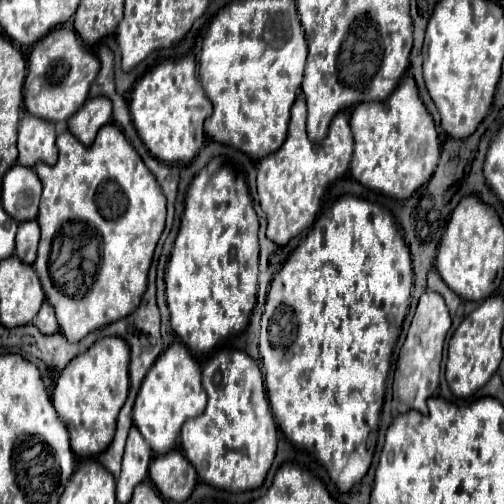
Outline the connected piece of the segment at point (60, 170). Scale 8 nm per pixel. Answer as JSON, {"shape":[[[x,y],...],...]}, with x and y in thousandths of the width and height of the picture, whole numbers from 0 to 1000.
{"shape":[[[226,246],[198,254],[183,294],[167,294],[135,258],[115,266],[111,286],[119,298],[111,329],[79,321],[67,333],[87,373],[75,425],[83,472],[67,532],[91,595],[111,619],[119,659],[127,659],[139,679],[159,679],[179,659],[242,635],[274,611],[290,579],[306,496],[329,444],[329,393],[302,341]]]}

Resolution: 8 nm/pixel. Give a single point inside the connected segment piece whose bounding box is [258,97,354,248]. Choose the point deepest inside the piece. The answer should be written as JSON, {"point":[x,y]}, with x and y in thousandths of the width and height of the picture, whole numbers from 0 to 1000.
{"point":[579,359]}

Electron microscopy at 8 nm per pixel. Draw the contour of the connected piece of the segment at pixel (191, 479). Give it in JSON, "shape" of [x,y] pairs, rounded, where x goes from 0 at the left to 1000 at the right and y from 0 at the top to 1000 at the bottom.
{"shape":[[[357,893],[310,905],[298,921],[294,948],[313,968],[321,988],[341,996],[373,992],[393,956],[389,933],[381,921],[373,921],[373,913],[365,913],[365,901]]]}

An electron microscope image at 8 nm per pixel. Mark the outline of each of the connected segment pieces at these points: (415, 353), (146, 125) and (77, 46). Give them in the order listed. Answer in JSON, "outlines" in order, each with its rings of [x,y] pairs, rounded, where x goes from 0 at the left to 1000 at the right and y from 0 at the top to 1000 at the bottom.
{"outlines":[[[[849,575],[833,591],[825,607],[821,635],[813,643],[806,679],[794,694],[786,734],[782,734],[782,794],[786,794],[786,821],[802,821],[813,813],[829,813],[845,821],[845,794],[869,786],[869,746],[873,746],[873,714],[877,714],[877,687],[885,659],[893,655],[893,623],[885,599],[873,583]]],[[[385,111],[329,119],[294,139],[258,187],[258,226],[302,310],[329,325],[373,325],[405,290],[405,238],[421,226],[421,202],[389,151]]],[[[111,56],[63,95],[56,115],[56,151],[48,163],[48,210],[63,230],[131,242],[171,202],[183,159],[194,143],[194,115],[183,99],[167,95],[143,56]]]]}

